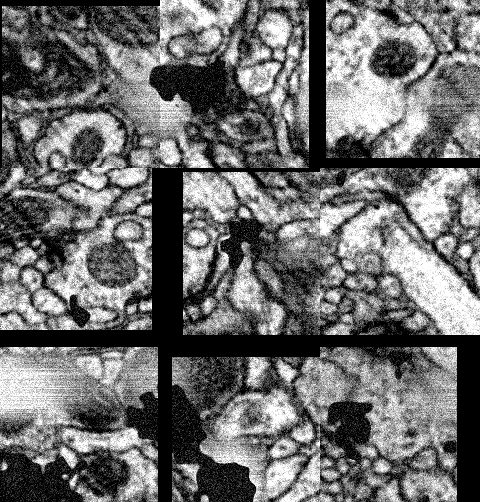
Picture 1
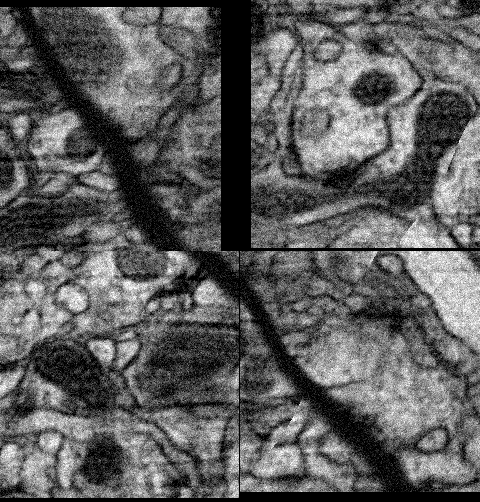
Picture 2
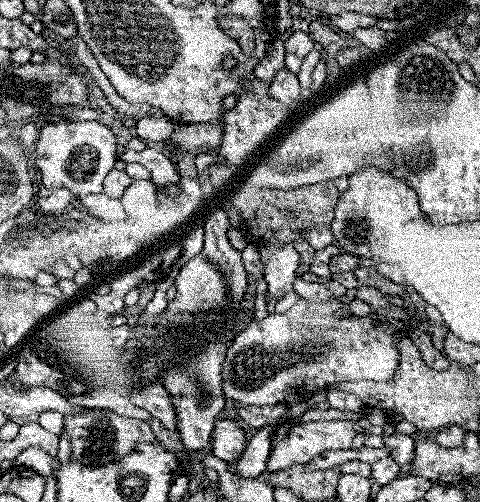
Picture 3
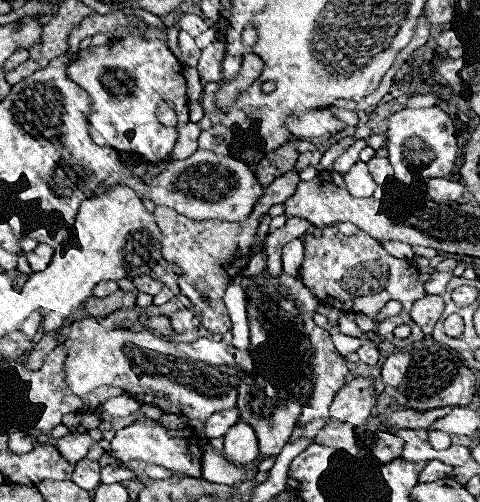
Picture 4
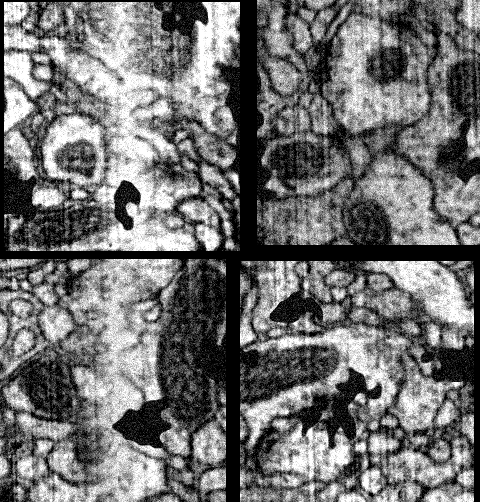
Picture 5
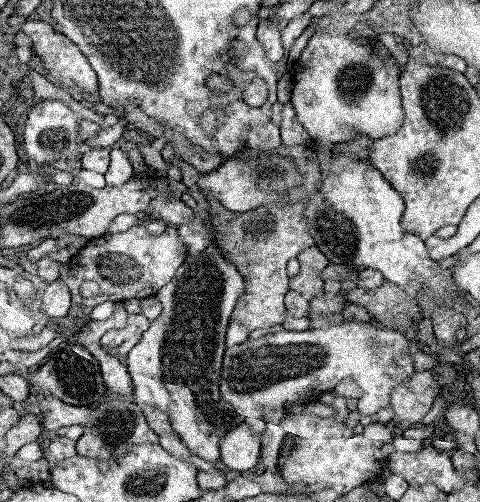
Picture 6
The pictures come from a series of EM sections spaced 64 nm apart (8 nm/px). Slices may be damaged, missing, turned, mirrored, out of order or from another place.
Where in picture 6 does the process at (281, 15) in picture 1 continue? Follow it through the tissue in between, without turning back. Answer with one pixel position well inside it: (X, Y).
(300, 0)

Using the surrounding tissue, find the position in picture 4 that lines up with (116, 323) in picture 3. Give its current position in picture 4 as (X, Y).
(374, 347)

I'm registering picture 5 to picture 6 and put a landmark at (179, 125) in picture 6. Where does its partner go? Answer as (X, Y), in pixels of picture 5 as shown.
(197, 122)

